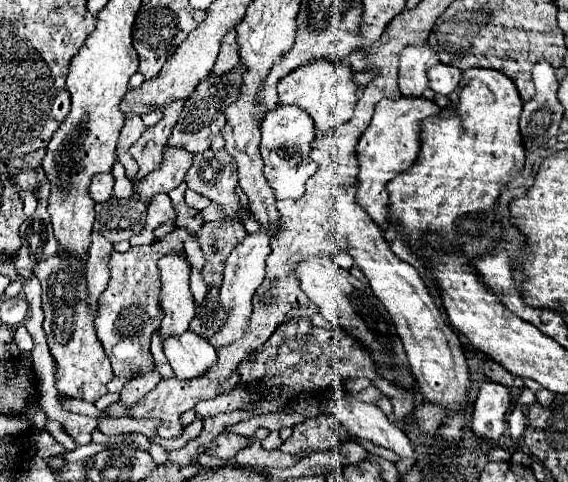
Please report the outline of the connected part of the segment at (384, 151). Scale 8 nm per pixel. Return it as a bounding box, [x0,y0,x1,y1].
[356,96,440,230]

